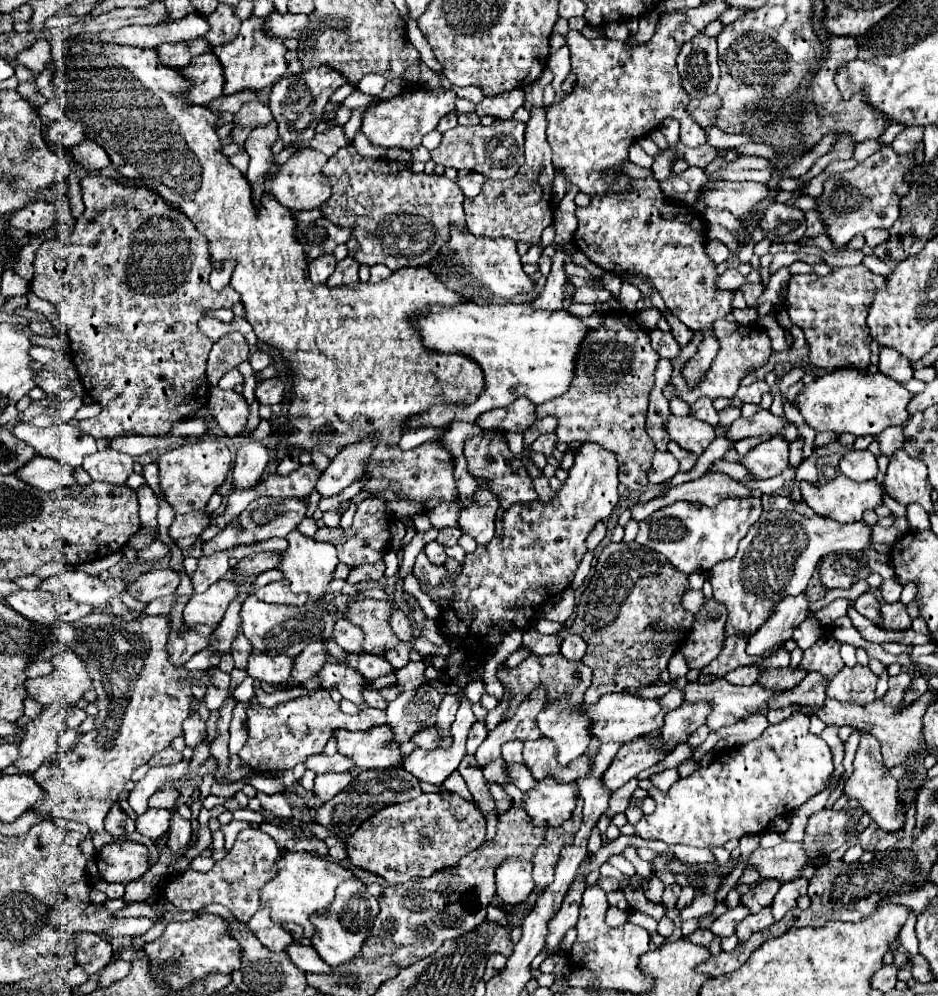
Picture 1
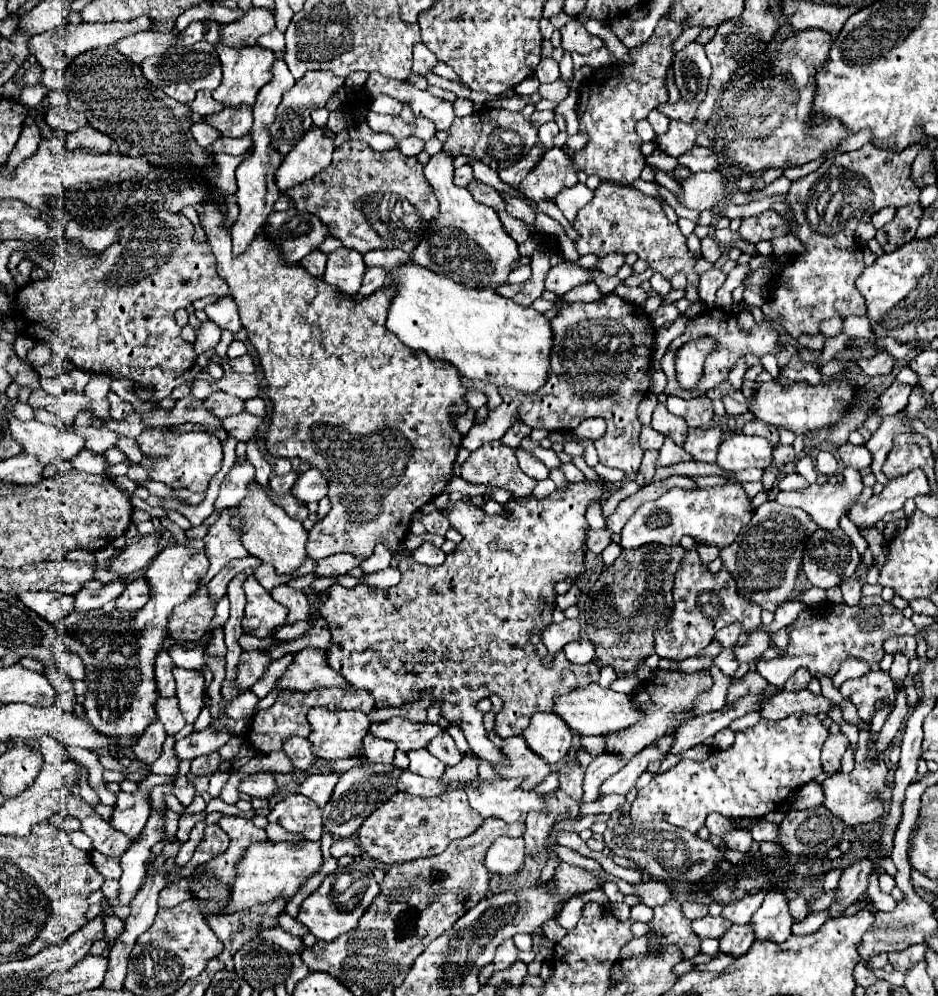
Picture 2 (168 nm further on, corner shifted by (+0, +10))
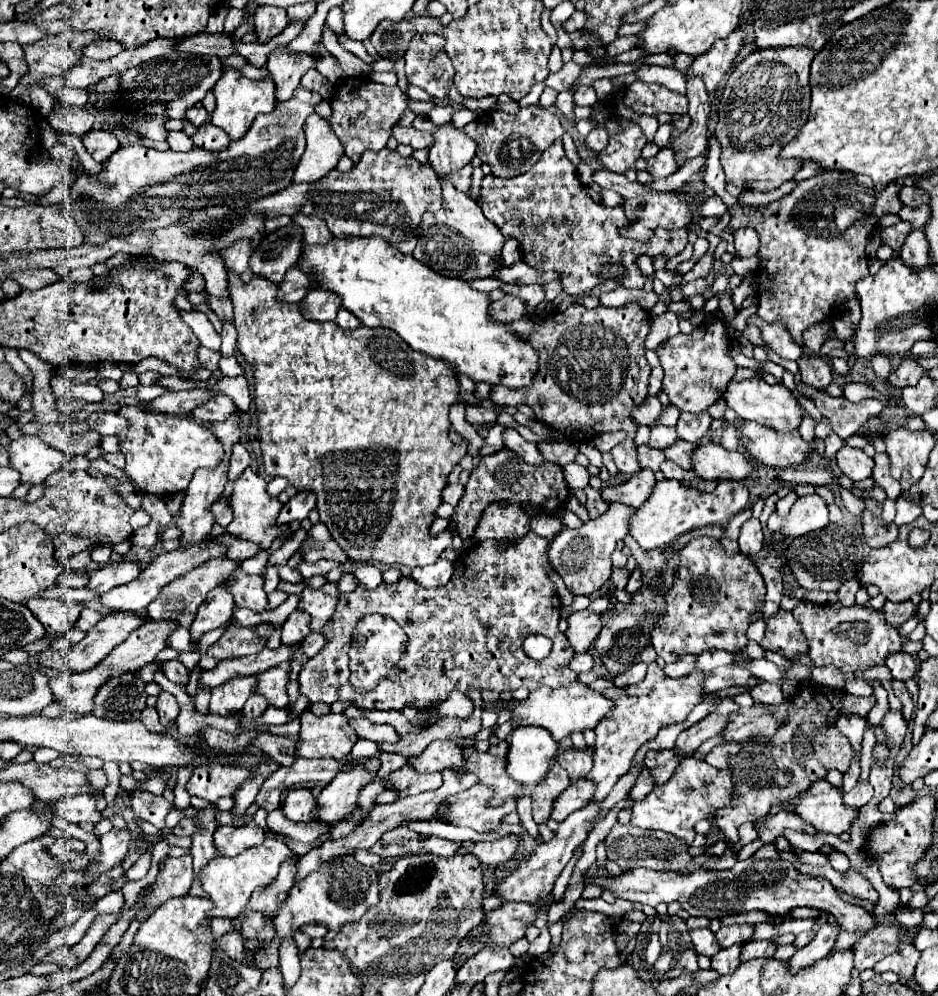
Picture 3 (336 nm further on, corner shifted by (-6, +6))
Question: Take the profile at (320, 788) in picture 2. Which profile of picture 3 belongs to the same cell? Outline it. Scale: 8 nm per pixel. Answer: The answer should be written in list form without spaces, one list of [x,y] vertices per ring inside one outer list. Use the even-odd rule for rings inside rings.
[[[294,788],[288,792],[282,810],[292,822],[312,822],[312,810],[316,810],[316,796],[310,788]]]

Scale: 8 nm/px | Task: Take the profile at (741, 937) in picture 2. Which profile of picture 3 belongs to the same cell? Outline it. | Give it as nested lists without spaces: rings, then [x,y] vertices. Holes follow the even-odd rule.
[[[734,944],[730,948],[722,948],[716,956],[712,956],[712,968],[718,974],[732,974],[740,966],[740,944]]]

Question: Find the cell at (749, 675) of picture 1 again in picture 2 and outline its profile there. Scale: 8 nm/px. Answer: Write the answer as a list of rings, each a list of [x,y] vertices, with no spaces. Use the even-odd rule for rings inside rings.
[[[712,668],[710,672],[714,676],[714,686],[710,690],[706,690],[702,696],[696,698],[696,702],[694,702],[696,706],[692,708],[694,716],[702,716],[702,714],[708,714],[708,712],[722,710],[724,704],[726,704],[726,690],[732,684],[732,678],[722,674],[718,668]]]

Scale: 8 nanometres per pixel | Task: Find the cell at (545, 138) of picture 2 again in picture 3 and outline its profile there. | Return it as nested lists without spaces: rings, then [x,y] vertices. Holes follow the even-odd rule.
[[[556,140],[544,154],[540,156],[538,164],[528,170],[526,174],[520,174],[516,178],[500,180],[492,174],[484,176],[482,180],[482,194],[480,194],[480,206],[484,210],[484,216],[492,220],[506,238],[516,238],[520,242],[520,248],[524,252],[524,262],[536,270],[558,270],[562,272],[562,286],[568,294],[582,294],[590,288],[594,288],[594,272],[606,262],[614,260],[630,268],[640,254],[648,254],[650,258],[664,256],[666,260],[674,258],[678,252],[682,252],[688,244],[688,232],[682,230],[654,230],[652,238],[648,242],[634,242],[632,238],[626,238],[622,232],[628,230],[628,220],[624,214],[624,206],[606,208],[596,204],[590,196],[584,194],[580,182],[578,182],[576,167],[564,154],[562,140]]]

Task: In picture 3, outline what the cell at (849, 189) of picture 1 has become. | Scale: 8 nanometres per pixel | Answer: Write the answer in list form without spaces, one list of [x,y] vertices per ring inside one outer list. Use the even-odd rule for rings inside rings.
[[[826,170],[818,176],[802,180],[796,188],[786,194],[784,198],[764,206],[760,212],[748,212],[734,208],[730,210],[732,230],[750,226],[760,234],[760,250],[762,262],[756,270],[758,282],[758,316],[764,322],[782,322],[792,338],[804,346],[804,330],[816,322],[834,320],[842,312],[846,312],[848,302],[856,298],[856,282],[868,276],[868,258],[866,258],[866,244],[876,228],[876,222],[882,214],[890,212],[890,204],[894,204],[894,214],[902,208],[898,198],[900,186],[890,182],[882,192],[874,190],[872,178],[864,174],[844,174],[842,170]]]

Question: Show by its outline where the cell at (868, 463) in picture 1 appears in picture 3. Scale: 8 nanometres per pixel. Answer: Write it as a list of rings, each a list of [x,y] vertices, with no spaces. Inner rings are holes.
[[[842,446],[838,450],[836,462],[838,462],[838,468],[842,470],[842,474],[854,482],[868,478],[874,468],[874,460],[870,456],[866,456],[864,450],[850,448],[850,446]]]

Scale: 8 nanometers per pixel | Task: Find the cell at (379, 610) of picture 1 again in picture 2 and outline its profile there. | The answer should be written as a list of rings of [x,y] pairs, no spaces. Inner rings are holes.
[[[596,480],[596,482],[580,482],[580,484],[570,484],[568,490],[558,490],[554,494],[550,494],[548,498],[544,500],[536,500],[532,496],[528,498],[518,498],[518,500],[512,500],[508,502],[506,506],[510,506],[510,514],[512,514],[512,520],[508,518],[502,518],[502,516],[488,516],[484,514],[480,508],[476,508],[470,500],[458,500],[455,503],[450,502],[449,492],[444,491],[434,499],[434,503],[438,511],[447,509],[449,511],[448,520],[450,525],[459,531],[463,536],[460,546],[450,554],[446,556],[446,562],[438,568],[428,568],[428,566],[418,566],[412,558],[402,558],[398,562],[398,570],[402,572],[402,580],[388,588],[388,590],[372,590],[368,588],[366,584],[356,584],[354,588],[344,588],[340,584],[334,584],[328,588],[328,600],[318,608],[318,614],[328,622],[330,626],[330,632],[332,632],[332,640],[330,640],[330,648],[326,650],[326,664],[336,670],[338,674],[342,674],[350,684],[358,686],[358,688],[368,688],[370,694],[374,696],[374,702],[376,702],[376,708],[388,708],[388,706],[402,706],[406,702],[416,702],[416,700],[422,700],[422,692],[424,690],[432,690],[432,702],[442,702],[442,718],[446,718],[450,724],[458,726],[468,744],[470,744],[471,750],[480,758],[498,764],[502,762],[502,753],[493,744],[492,741],[486,736],[483,718],[480,718],[480,712],[476,710],[476,704],[480,698],[484,696],[490,696],[490,694],[498,694],[502,700],[504,700],[504,708],[502,712],[496,716],[496,734],[500,738],[508,738],[508,736],[518,736],[530,722],[530,716],[534,712],[550,712],[552,710],[552,702],[554,702],[554,694],[568,694],[570,690],[574,690],[574,686],[586,686],[590,682],[596,682],[598,680],[598,666],[592,662],[592,664],[586,664],[586,666],[578,666],[578,664],[572,664],[568,662],[568,658],[564,656],[564,652],[560,650],[556,654],[556,660],[552,664],[552,668],[544,668],[542,666],[542,656],[548,652],[546,646],[540,642],[540,644],[530,644],[530,634],[532,632],[538,632],[542,634],[542,630],[546,626],[552,624],[552,610],[556,606],[556,590],[554,586],[558,582],[562,582],[564,578],[568,576],[574,576],[578,574],[578,570],[582,570],[582,554],[584,554],[584,538],[586,538],[586,530],[588,530],[588,524],[584,520],[584,514],[586,514],[586,508],[590,506],[590,502],[594,500],[602,500],[602,496],[606,496],[606,482],[604,480]]]

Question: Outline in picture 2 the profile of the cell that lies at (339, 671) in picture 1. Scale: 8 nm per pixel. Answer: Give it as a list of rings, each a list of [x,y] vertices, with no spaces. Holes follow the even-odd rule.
[[[304,648],[296,652],[292,664],[276,682],[278,690],[310,692],[320,686],[342,686],[346,680],[326,666],[322,652],[324,650],[318,648]]]

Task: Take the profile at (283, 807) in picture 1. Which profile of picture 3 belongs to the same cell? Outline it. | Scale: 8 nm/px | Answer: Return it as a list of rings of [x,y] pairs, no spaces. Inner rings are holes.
[[[202,764],[194,770],[192,778],[186,784],[186,790],[194,796],[200,796],[208,802],[216,802],[222,796],[232,796],[240,788],[240,782],[252,778],[254,768],[242,766],[220,766],[220,764]]]

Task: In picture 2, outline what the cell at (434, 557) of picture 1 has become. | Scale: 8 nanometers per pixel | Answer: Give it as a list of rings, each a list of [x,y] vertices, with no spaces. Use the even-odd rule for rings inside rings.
[[[422,544],[414,554],[412,558],[418,562],[418,564],[424,564],[424,566],[440,566],[444,562],[444,552],[440,548],[434,548],[430,544]]]

